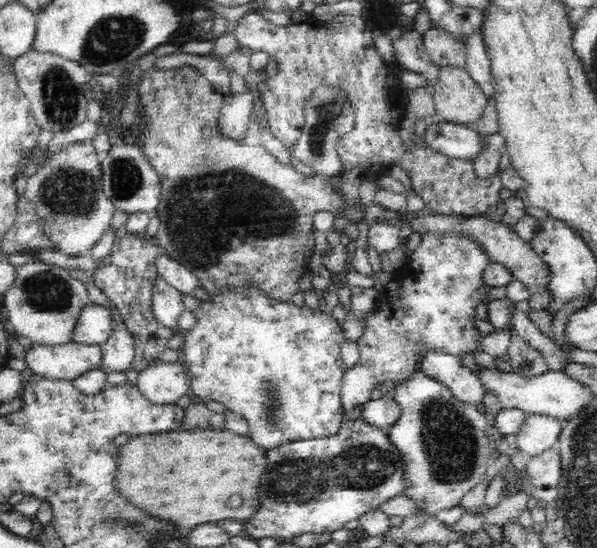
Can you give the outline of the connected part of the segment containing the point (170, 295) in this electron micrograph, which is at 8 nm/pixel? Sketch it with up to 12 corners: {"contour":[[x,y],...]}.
{"contour":[[160,273],[151,288],[151,311],[176,330],[186,309],[182,295]]}

